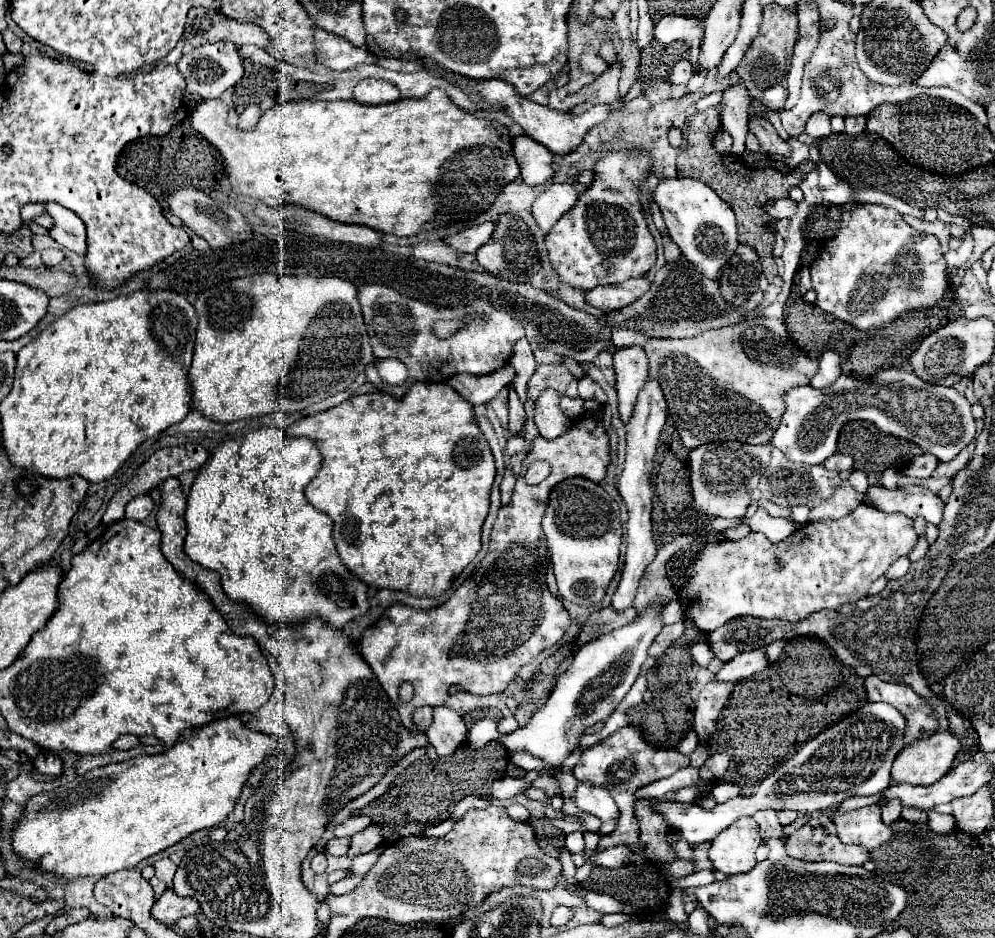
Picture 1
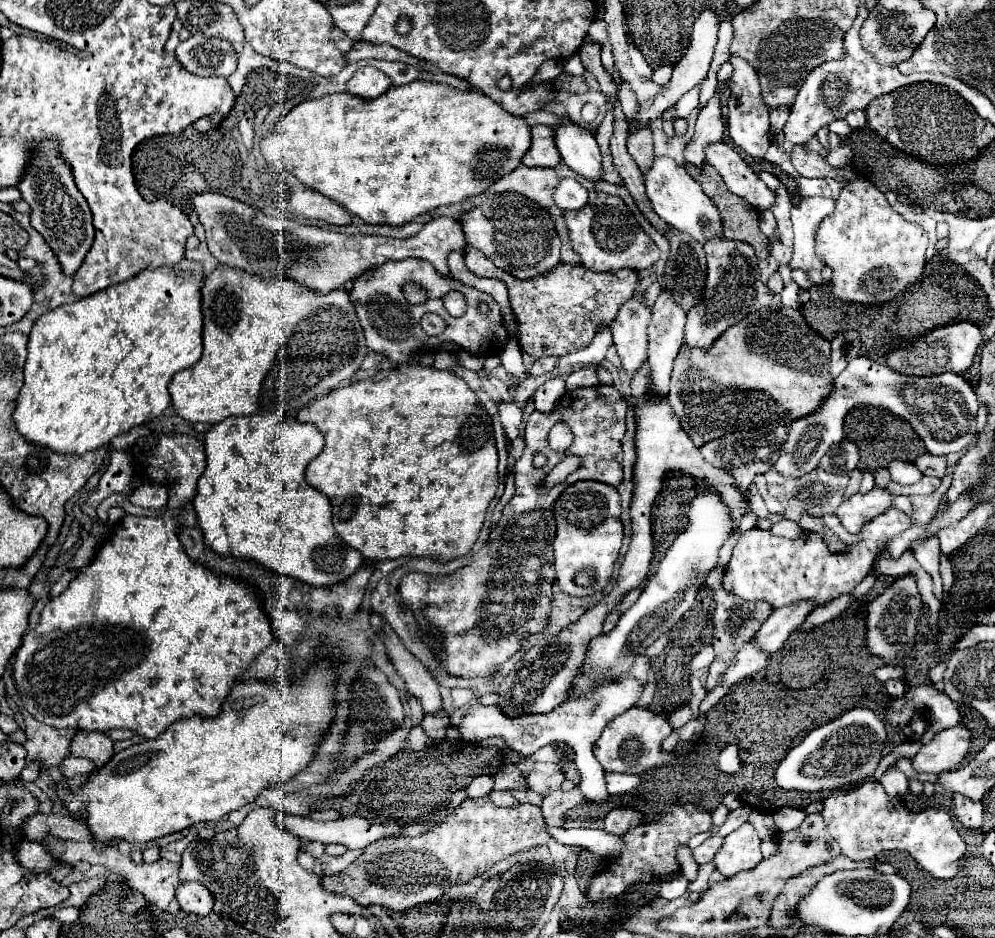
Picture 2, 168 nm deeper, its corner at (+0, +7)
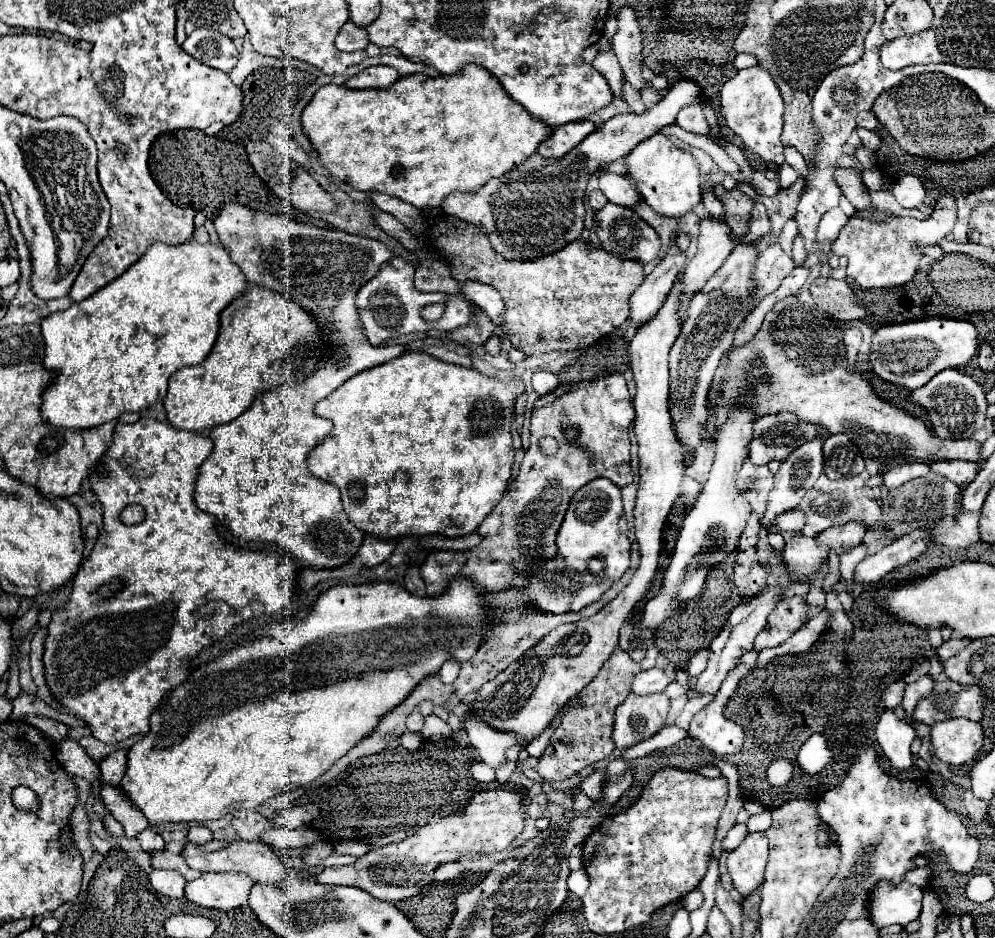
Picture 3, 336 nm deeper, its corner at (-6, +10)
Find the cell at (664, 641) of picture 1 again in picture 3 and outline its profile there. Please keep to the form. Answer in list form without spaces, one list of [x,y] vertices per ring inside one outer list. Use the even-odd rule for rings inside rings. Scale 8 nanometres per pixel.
[[[619,646],[615,648],[615,652],[603,664],[599,674],[591,680],[591,684],[577,694],[575,700],[579,704],[561,716],[561,722],[555,728],[555,732],[549,740],[549,746],[545,748],[543,756],[539,758],[539,764],[537,764],[539,778],[549,780],[549,782],[551,780],[553,782],[567,780],[573,774],[581,772],[585,766],[591,766],[593,763],[606,759],[615,750],[615,744],[611,744],[613,710],[619,706],[619,702],[623,702],[627,698],[627,692],[631,692],[631,676],[653,668],[658,656],[659,650],[653,646],[647,650],[643,660],[633,662],[625,650],[621,650]]]

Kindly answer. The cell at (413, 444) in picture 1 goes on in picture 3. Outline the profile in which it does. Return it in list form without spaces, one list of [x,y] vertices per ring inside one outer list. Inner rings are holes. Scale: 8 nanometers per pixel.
[[[403,352],[401,356],[393,358],[391,362],[379,364],[371,370],[363,370],[343,382],[335,392],[331,392],[325,400],[317,402],[315,414],[329,418],[333,422],[333,430],[329,438],[325,438],[321,444],[317,444],[309,454],[309,470],[313,476],[335,484],[341,490],[343,508],[349,514],[351,522],[357,528],[363,528],[369,536],[379,538],[397,538],[397,536],[425,536],[425,534],[443,534],[443,536],[465,536],[479,528],[479,524],[491,514],[491,510],[499,504],[503,498],[503,492],[507,488],[507,482],[511,478],[511,466],[515,460],[513,452],[513,438],[511,438],[511,418],[517,398],[525,392],[523,380],[497,380],[487,378],[475,368],[463,368],[457,364],[449,364],[443,360],[437,360],[425,352]]]

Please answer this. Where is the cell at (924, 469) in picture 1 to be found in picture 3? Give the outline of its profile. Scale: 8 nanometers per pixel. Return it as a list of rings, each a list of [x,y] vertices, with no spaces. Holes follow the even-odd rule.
[[[941,460],[941,462],[931,464],[931,470],[963,488],[969,486],[975,480],[975,476],[979,474],[979,466],[967,460]]]

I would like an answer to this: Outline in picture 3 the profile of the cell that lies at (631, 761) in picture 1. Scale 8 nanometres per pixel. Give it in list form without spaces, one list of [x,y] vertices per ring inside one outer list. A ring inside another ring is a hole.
[[[663,692],[647,696],[629,694],[615,710],[613,742],[617,748],[625,748],[651,738],[665,726],[667,712],[669,698]]]

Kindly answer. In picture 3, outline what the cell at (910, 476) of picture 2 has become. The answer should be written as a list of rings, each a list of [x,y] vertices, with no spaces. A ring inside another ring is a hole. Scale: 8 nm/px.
[[[911,462],[911,464],[899,464],[899,466],[893,466],[889,470],[885,470],[881,476],[883,476],[883,486],[889,488],[889,490],[895,490],[899,488],[901,484],[913,480],[913,478],[919,478],[919,476],[925,476],[929,472],[929,464],[923,464],[923,462]]]

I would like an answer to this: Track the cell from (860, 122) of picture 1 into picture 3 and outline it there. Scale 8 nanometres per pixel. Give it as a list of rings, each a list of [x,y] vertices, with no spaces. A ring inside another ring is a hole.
[[[861,112],[859,116],[857,116],[857,126],[861,128],[867,128],[867,130],[875,130],[877,128],[877,118],[875,118],[875,114],[873,112]]]

